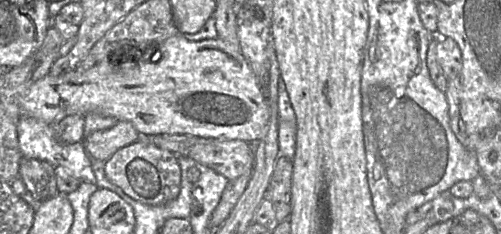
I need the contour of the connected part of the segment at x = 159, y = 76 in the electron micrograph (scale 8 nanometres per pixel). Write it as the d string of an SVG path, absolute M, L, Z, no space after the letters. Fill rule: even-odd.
M176 34L158 44L155 48L143 50L143 56L140 58L140 52L136 51L138 59L135 62L126 62L121 65L114 65L108 62L102 62L90 68L82 67L82 62L72 71L58 76L47 74L36 81L25 94L21 101L21 116L34 117L48 124L56 124L67 116L79 114L87 115L89 113L99 113L104 116L114 117L118 121L128 121L133 124L141 136L152 136L160 134L185 134L200 138L223 138L243 140L245 142L256 144L256 142L265 133L268 120L269 108L265 97L253 73L249 63L242 54L239 43L235 44L219 37L202 41L188 41L184 35Z

